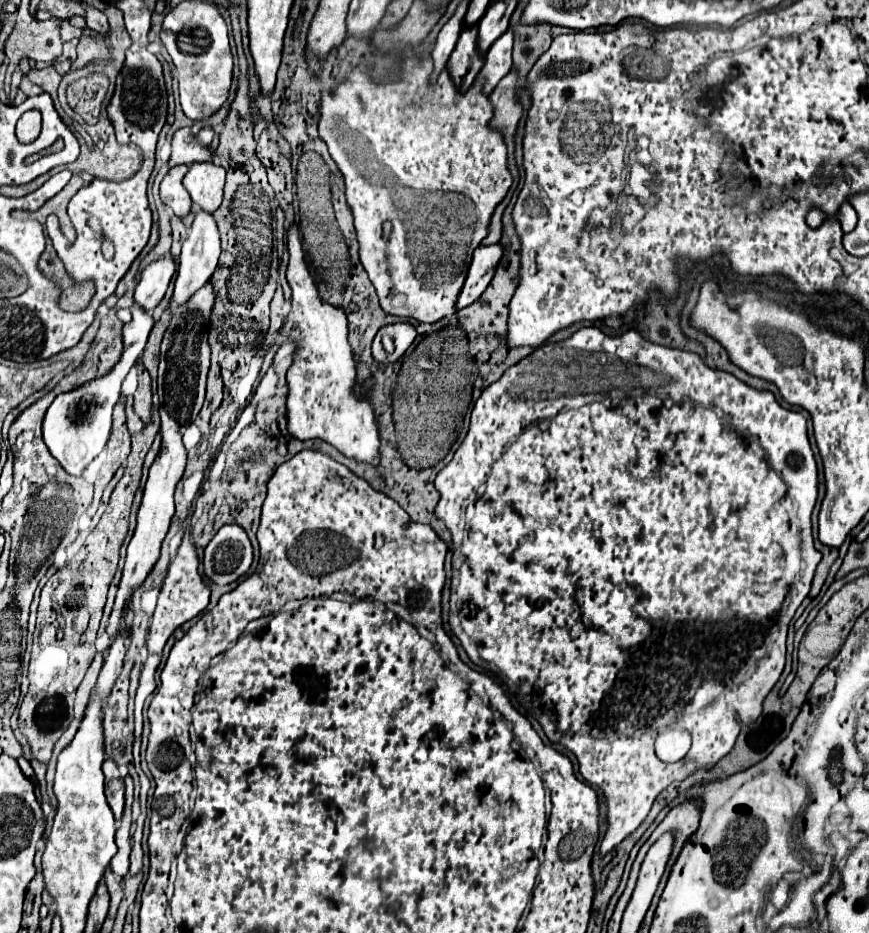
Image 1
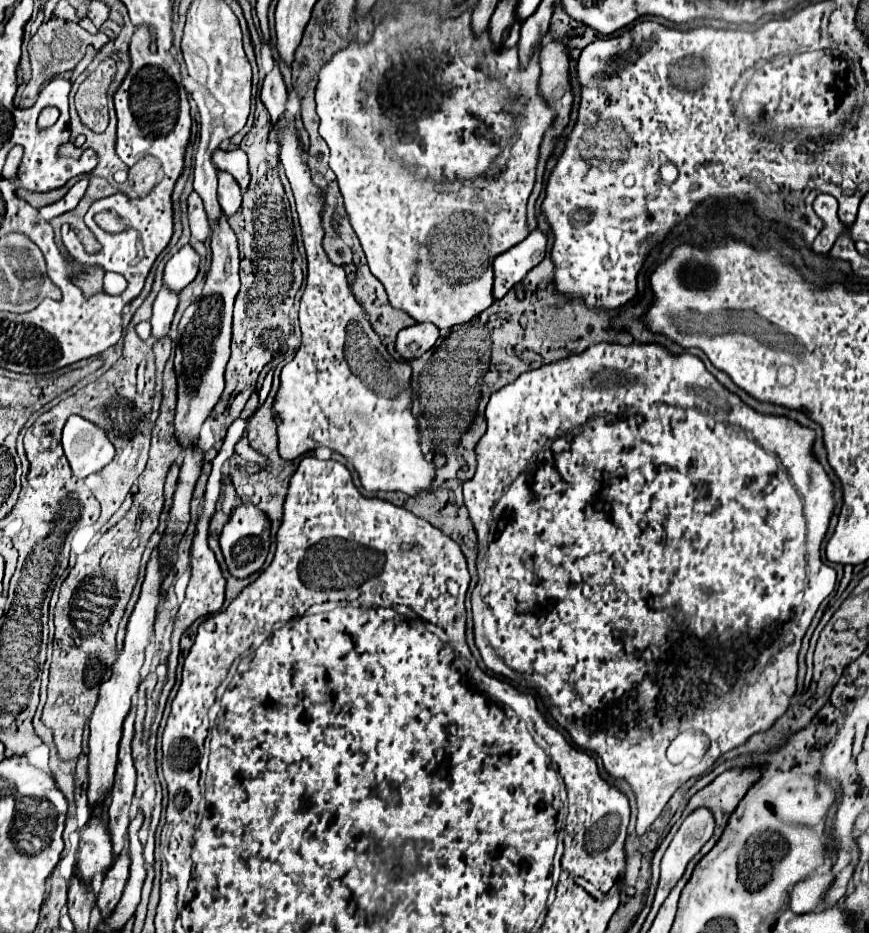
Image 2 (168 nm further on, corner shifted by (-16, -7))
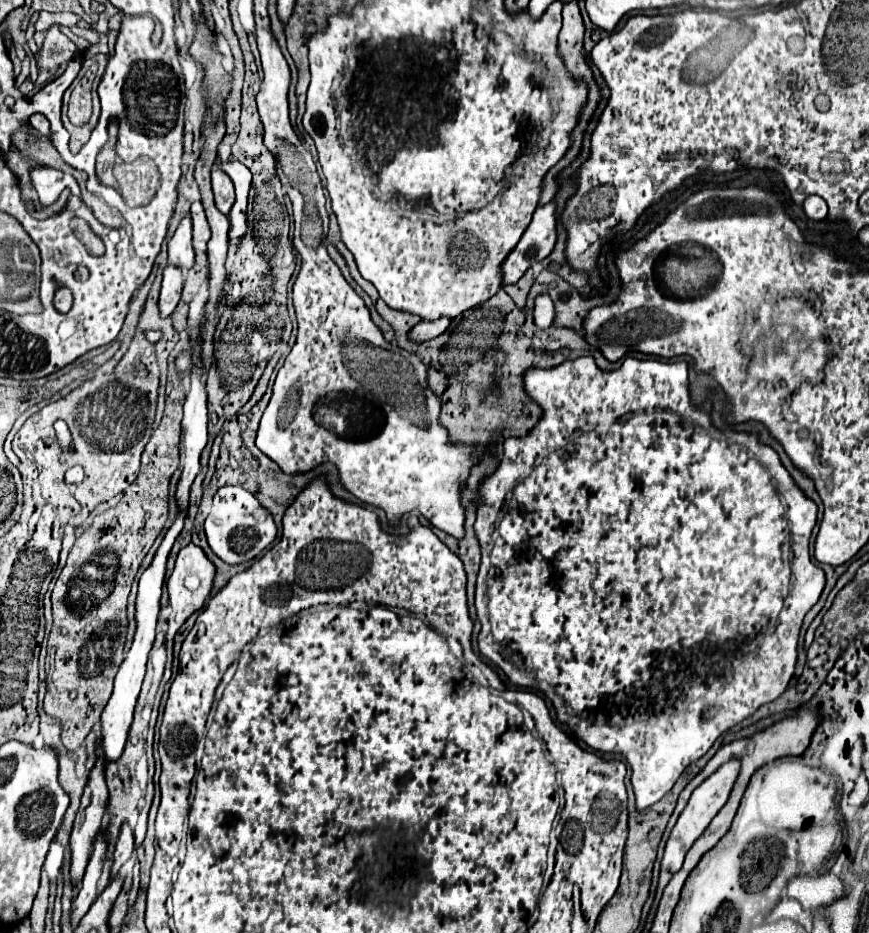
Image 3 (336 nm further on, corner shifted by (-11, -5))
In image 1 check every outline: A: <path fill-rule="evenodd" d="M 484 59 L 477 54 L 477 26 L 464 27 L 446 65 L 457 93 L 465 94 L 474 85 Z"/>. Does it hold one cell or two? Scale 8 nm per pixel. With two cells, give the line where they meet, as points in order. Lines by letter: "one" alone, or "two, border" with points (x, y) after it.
A: one

